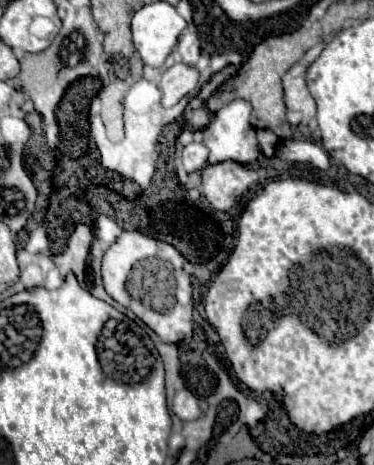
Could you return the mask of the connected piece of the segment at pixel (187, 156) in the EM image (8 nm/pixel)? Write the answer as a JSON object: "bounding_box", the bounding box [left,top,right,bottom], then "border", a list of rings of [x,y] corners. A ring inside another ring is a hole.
{"bounding_box":[182,142,208,172],"border":[[[190,142],[182,150],[182,166],[186,172],[202,170],[208,164],[208,148],[198,142]]]}

